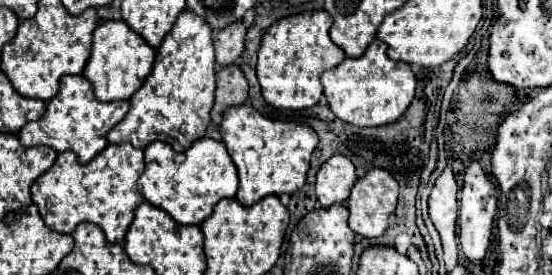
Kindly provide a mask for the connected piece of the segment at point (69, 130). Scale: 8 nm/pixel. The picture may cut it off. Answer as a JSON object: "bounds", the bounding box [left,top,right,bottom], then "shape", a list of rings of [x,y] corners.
{"bounds":[18,76,130,164],"shape":[[[62,76],[58,94],[48,102],[46,112],[40,120],[28,122],[18,134],[22,146],[50,146],[56,152],[72,150],[78,156],[80,164],[90,162],[96,154],[100,154],[106,146],[106,134],[126,116],[130,110],[130,102],[98,102],[92,90],[92,84],[82,76]]]}

